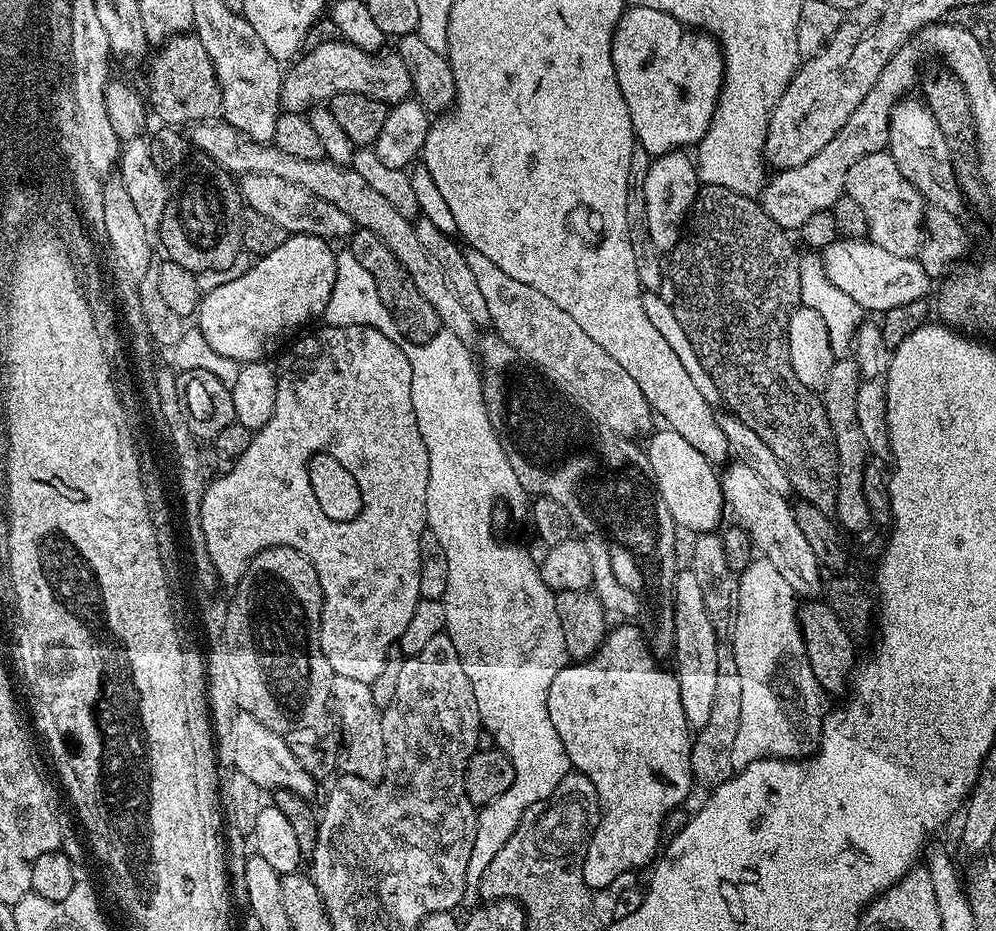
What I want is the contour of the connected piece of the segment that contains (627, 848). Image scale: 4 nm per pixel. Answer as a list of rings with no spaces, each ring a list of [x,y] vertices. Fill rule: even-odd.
[[[624,622],[621,628],[616,628],[605,635],[604,641],[600,643],[600,649],[595,656],[590,656],[586,660],[579,662],[569,662],[564,665],[564,669],[550,682],[550,694],[548,695],[548,709],[550,710],[550,722],[554,722],[554,730],[558,730],[558,738],[562,738],[562,746],[566,746],[569,765],[575,771],[580,772],[590,782],[594,782],[594,790],[598,790],[600,799],[600,821],[592,831],[592,837],[588,843],[588,849],[584,855],[584,881],[586,886],[597,890],[608,888],[618,878],[627,872],[635,873],[636,868],[647,869],[649,865],[657,859],[658,849],[661,847],[660,827],[668,812],[681,807],[683,801],[688,796],[688,791],[694,788],[692,779],[692,767],[690,766],[690,754],[692,753],[693,733],[686,722],[686,714],[682,710],[682,698],[680,697],[680,687],[676,681],[675,671],[659,668],[657,657],[652,655],[651,648],[648,647],[647,639],[639,627],[635,628],[632,622]]]

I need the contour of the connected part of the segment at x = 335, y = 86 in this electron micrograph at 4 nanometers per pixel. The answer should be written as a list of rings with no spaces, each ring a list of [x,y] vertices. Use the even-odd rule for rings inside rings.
[[[343,39],[307,49],[303,53],[305,56],[301,55],[291,65],[293,68],[283,73],[280,81],[281,109],[304,114],[313,105],[331,102],[338,94],[366,94],[389,106],[400,104],[413,95],[410,70],[406,70],[406,62],[402,62],[399,54],[388,51],[373,54]]]

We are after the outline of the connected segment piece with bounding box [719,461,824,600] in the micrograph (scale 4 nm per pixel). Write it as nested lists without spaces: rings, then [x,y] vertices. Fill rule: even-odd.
[[[740,461],[729,463],[719,477],[725,505],[734,512],[737,523],[751,534],[752,543],[763,559],[771,562],[797,597],[806,600],[821,597],[824,592],[824,578],[820,576],[822,570],[810,542],[794,519],[791,501],[771,489],[754,470]]]

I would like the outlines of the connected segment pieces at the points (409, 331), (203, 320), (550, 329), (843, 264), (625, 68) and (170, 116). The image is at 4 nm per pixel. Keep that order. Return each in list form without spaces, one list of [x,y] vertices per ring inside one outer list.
[[[356,228],[350,237],[350,251],[363,269],[374,278],[383,306],[390,312],[390,317],[394,318],[397,333],[407,343],[425,344],[441,332],[442,325],[434,306],[430,306],[430,302],[426,302],[426,298],[418,294],[418,286],[414,286],[410,274],[406,274],[406,266],[402,266],[402,262],[398,262],[398,258],[390,254],[390,246],[386,246],[386,242],[378,238],[378,234],[370,234],[370,230],[365,228]]]
[[[289,235],[276,250],[259,257],[240,278],[203,293],[198,309],[198,329],[205,336],[213,353],[236,360],[241,366],[263,361],[267,352],[276,348],[276,343],[287,332],[295,330],[307,320],[323,317],[334,290],[336,257],[333,245],[317,236]]]
[[[465,247],[464,257],[466,266],[470,266],[470,270],[478,282],[482,298],[486,298],[486,310],[490,310],[491,327],[494,329],[495,335],[501,336],[515,352],[524,357],[529,365],[535,366],[537,369],[540,367],[545,372],[543,375],[557,389],[563,390],[569,397],[571,397],[570,395],[577,396],[607,431],[616,432],[619,436],[629,438],[641,438],[640,436],[644,435],[647,437],[653,431],[654,413],[646,402],[642,390],[638,390],[638,382],[634,382],[634,378],[630,378],[630,374],[626,374],[626,370],[622,370],[622,366],[618,366],[618,362],[614,362],[614,358],[610,358],[610,354],[606,354],[606,350],[602,350],[602,346],[598,346],[598,342],[594,342],[594,338],[589,338],[586,335],[586,330],[582,330],[582,326],[578,326],[578,322],[574,322],[574,318],[570,318],[570,314],[566,314],[566,310],[554,306],[554,302],[550,302],[550,298],[546,298],[546,294],[538,294],[538,290],[534,290],[534,286],[526,286],[526,282],[518,282],[514,278],[510,278],[510,274],[498,270],[498,266],[494,266],[494,262],[490,262],[490,258],[486,258],[486,254],[478,254],[478,250]]]
[[[838,238],[823,249],[822,256],[822,267],[830,282],[834,282],[842,294],[850,294],[865,313],[883,314],[894,306],[927,297],[930,279],[918,259],[890,254],[890,250],[882,250],[882,246],[867,238]]]
[[[628,6],[620,15],[612,35],[612,58],[618,90],[622,90],[622,98],[626,98],[630,110],[632,132],[637,145],[646,149],[649,157],[688,150],[699,144],[710,126],[724,84],[724,54],[709,33],[680,24],[662,10]]]
[[[183,34],[169,37],[159,45],[158,51],[160,53],[156,57],[151,57],[152,65],[148,68],[146,100],[151,111],[153,108],[168,126],[219,121],[224,110],[222,90],[210,62],[210,54],[206,54],[206,46],[202,46],[195,34]]]

